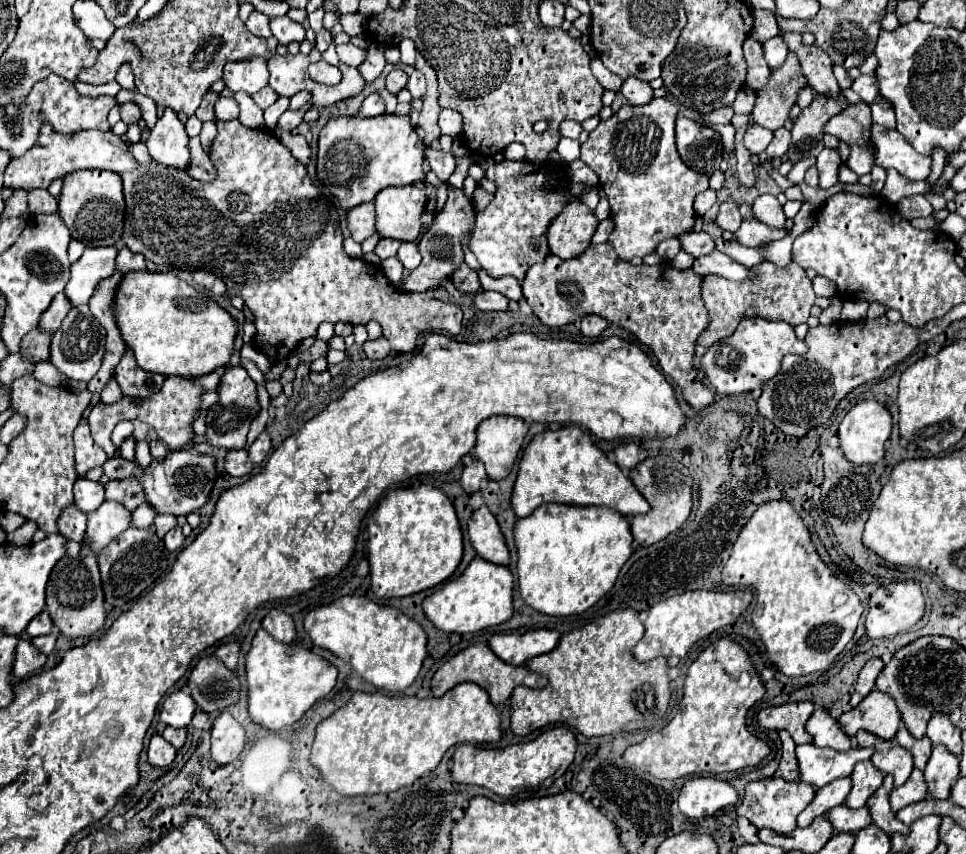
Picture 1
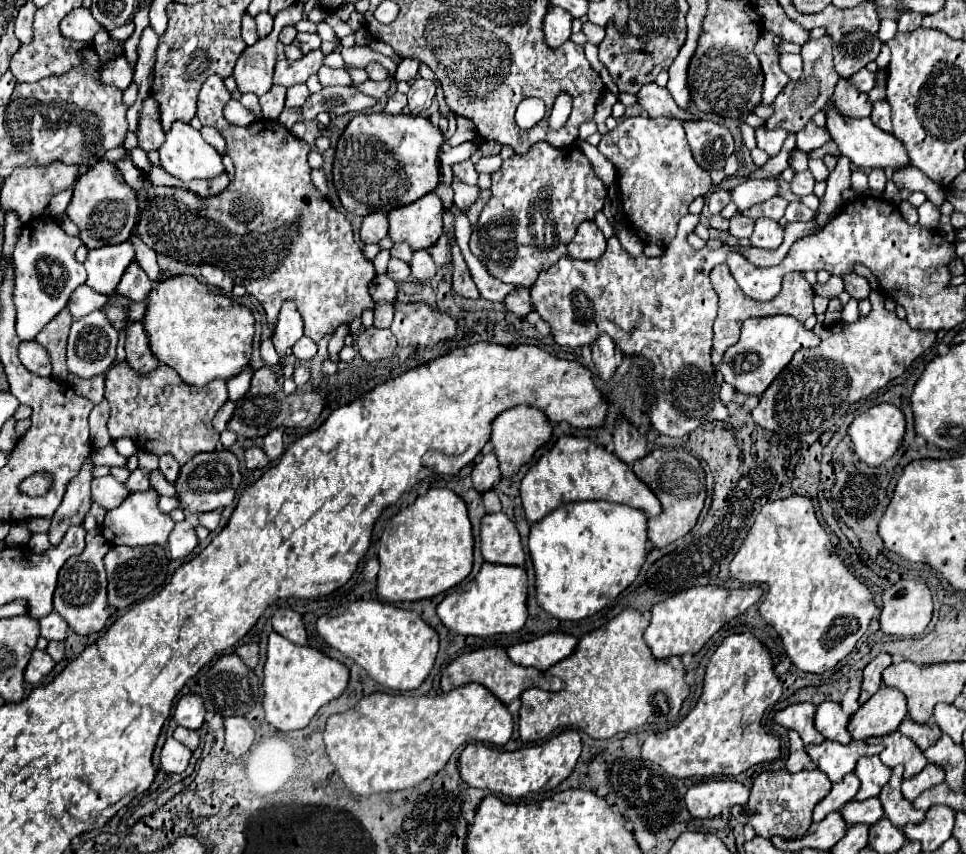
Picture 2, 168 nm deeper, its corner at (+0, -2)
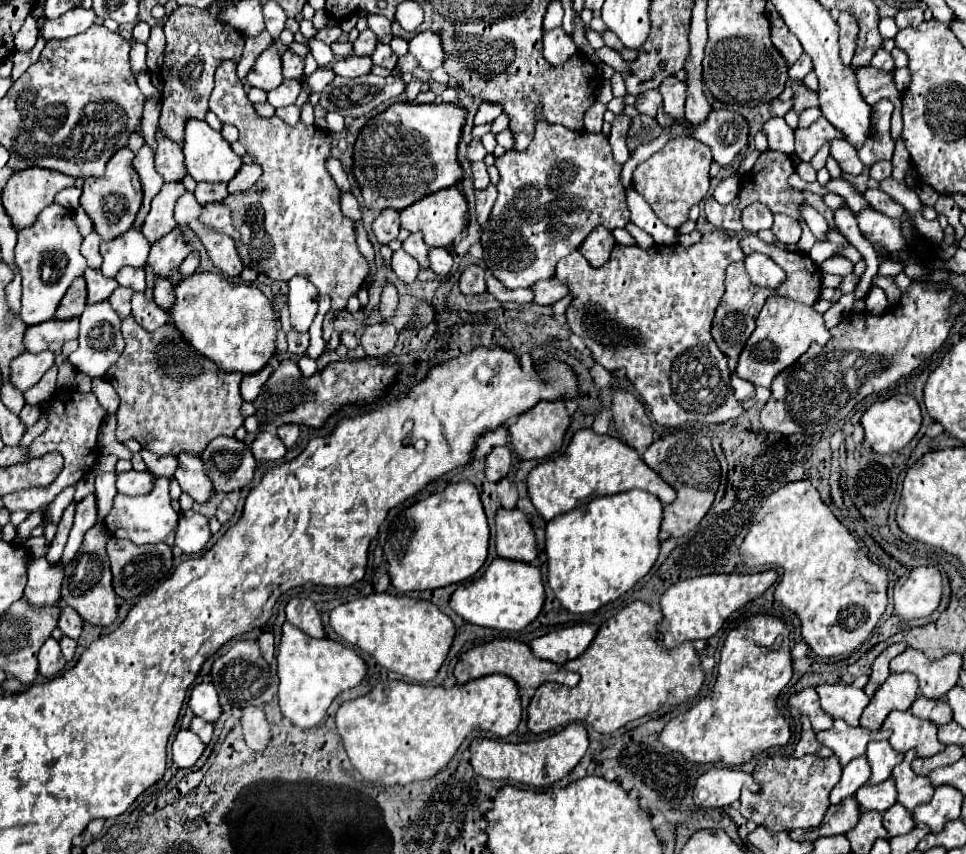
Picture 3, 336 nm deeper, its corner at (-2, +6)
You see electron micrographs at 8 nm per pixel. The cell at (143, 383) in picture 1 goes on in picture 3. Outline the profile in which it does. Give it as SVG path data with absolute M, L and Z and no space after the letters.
M135 292L133 294L131 316L147 332L155 332L163 324L167 324L167 312L161 306L157 306L153 300L147 300L145 294L141 294L141 292Z

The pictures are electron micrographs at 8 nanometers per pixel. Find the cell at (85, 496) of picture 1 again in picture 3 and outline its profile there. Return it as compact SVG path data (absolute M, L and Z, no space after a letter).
M137 470L117 472L115 486L117 486L117 492L119 494L141 496L141 494L147 494L147 490L151 490L153 476L151 474L145 474L145 472L137 472Z

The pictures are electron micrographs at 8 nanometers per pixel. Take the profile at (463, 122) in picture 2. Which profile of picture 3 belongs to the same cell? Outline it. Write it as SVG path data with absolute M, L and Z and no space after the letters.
M485 102L485 104L481 104L481 106L477 108L477 114L475 114L475 118L473 118L473 124L475 124L475 126L479 126L479 124L489 124L489 122L493 122L499 114L501 114L501 106L499 106L499 104L489 104L489 102Z

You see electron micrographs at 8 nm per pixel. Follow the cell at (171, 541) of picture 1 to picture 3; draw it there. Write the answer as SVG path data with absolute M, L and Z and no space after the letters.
M187 510L179 514L179 524L175 532L175 546L181 548L185 554L199 554L211 538L211 530L207 518Z

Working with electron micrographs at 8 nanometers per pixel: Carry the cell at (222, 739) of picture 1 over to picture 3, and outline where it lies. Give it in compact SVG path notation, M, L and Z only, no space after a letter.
M247 706L243 708L241 716L241 728L243 728L243 738L251 750L263 750L271 738L271 728L265 720L265 712L257 706Z

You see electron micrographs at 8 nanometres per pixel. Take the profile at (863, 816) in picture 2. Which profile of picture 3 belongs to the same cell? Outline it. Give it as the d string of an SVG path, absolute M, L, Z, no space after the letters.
M891 778L877 786L865 784L855 794L855 800L859 802L861 810L875 810L875 812L885 812L895 802L895 798L897 798L897 790Z

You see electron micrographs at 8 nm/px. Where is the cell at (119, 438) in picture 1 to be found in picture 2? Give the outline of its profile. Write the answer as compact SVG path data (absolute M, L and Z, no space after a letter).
M121 438L116 441L113 441L113 443L117 448L117 451L126 458L136 454L138 451L135 442L133 442L129 438Z

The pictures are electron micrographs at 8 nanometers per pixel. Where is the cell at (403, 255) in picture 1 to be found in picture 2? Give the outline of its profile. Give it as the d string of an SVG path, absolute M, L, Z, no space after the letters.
M419 250L413 254L413 260L411 260L411 274L413 278L417 278L419 282L425 282L429 278L433 278L437 274L437 266L431 258L429 252L425 250Z

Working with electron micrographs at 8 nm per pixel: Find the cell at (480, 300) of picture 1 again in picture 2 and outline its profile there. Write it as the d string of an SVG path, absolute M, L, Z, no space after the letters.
M515 288L507 300L505 306L509 312L517 314L517 316L527 316L529 312L533 312L533 302L531 302L531 292L527 288Z

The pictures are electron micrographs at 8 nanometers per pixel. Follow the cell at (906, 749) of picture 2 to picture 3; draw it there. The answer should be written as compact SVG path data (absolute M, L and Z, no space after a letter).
M909 710L891 712L887 716L887 722L891 722L889 744L897 752L905 754L907 750L915 750L919 758L929 758L945 748L937 740L937 726L931 722L921 722Z

